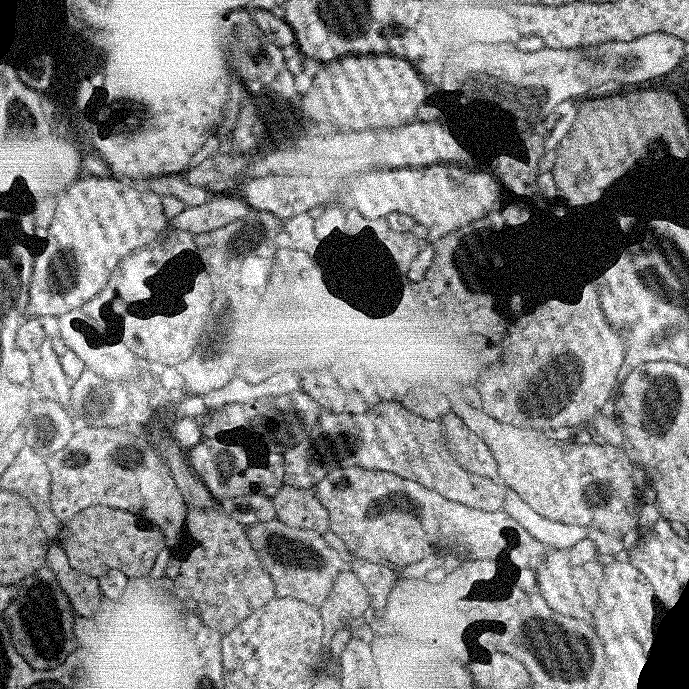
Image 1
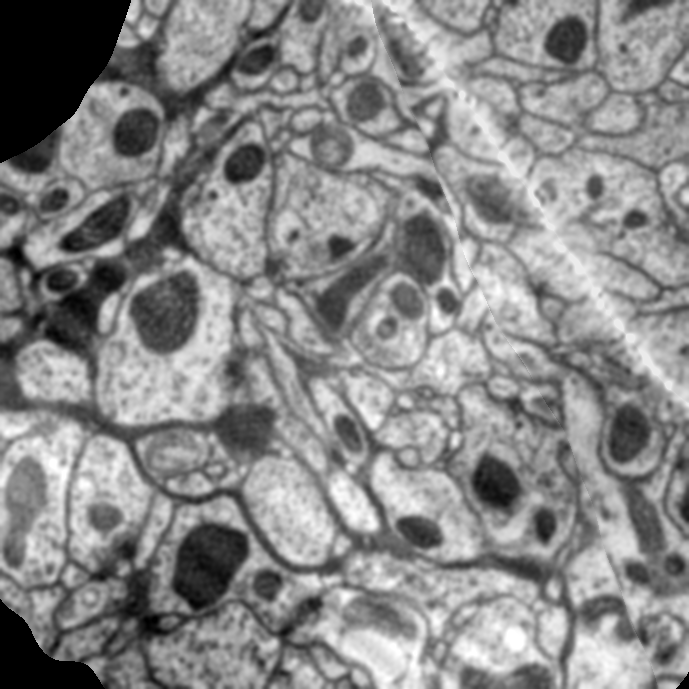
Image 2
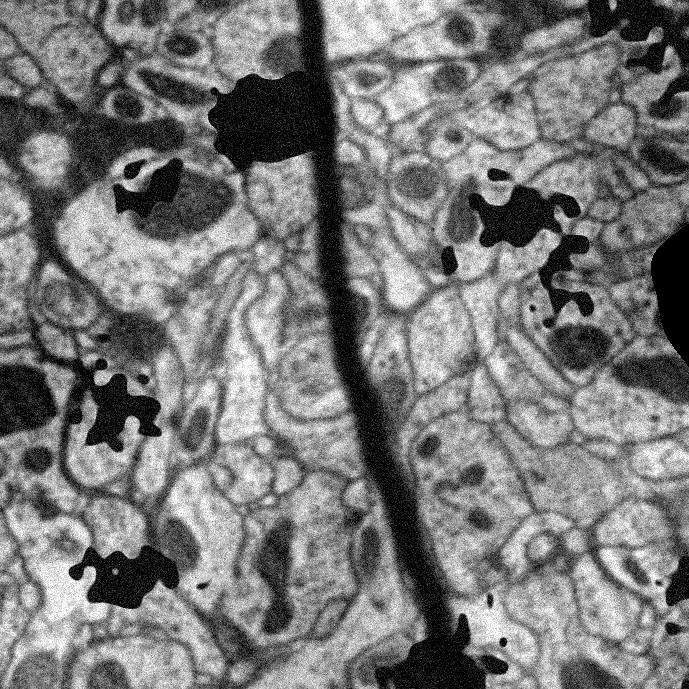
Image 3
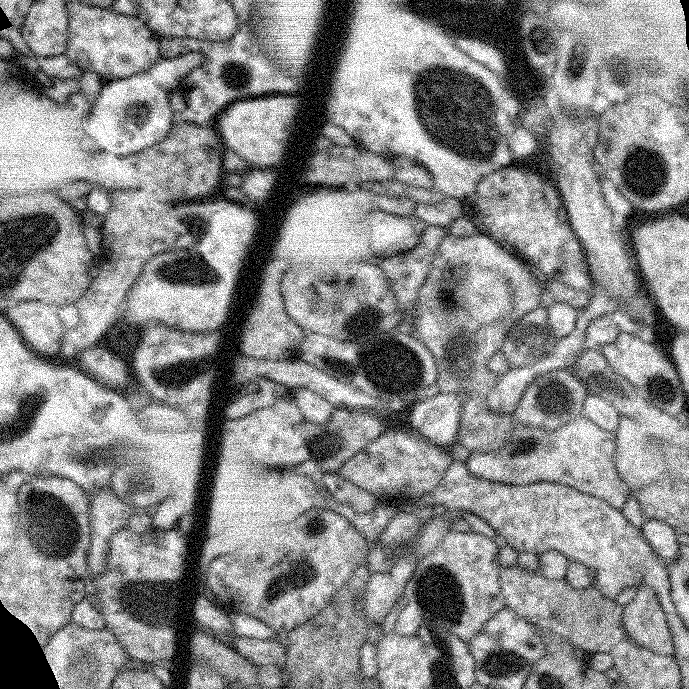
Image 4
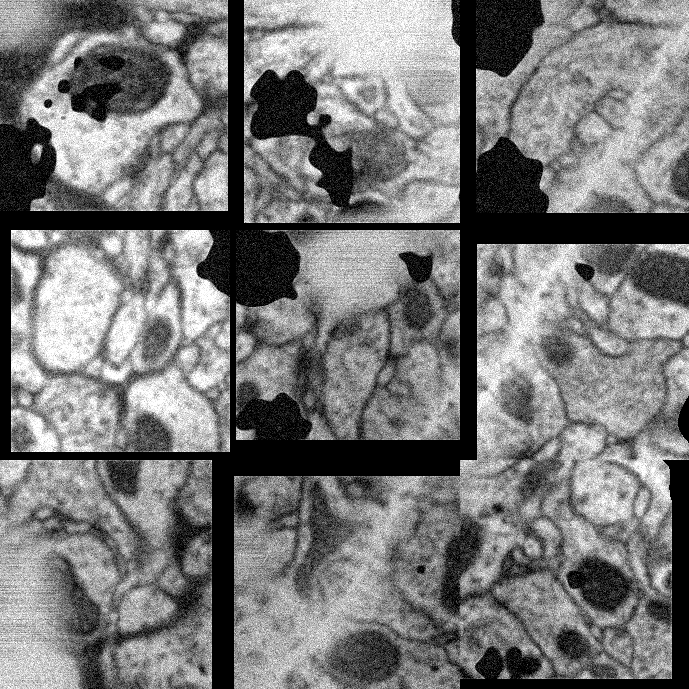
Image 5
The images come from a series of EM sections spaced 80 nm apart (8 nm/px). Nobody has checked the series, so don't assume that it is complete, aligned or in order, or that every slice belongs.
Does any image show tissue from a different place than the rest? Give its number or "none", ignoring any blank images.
none

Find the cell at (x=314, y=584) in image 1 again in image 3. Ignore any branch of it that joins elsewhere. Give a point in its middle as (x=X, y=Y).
(x=503, y=363)

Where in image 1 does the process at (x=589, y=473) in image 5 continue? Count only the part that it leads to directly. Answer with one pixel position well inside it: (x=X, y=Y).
(x=499, y=672)

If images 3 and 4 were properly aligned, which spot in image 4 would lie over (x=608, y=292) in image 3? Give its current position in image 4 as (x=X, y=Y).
(x=500, y=603)

